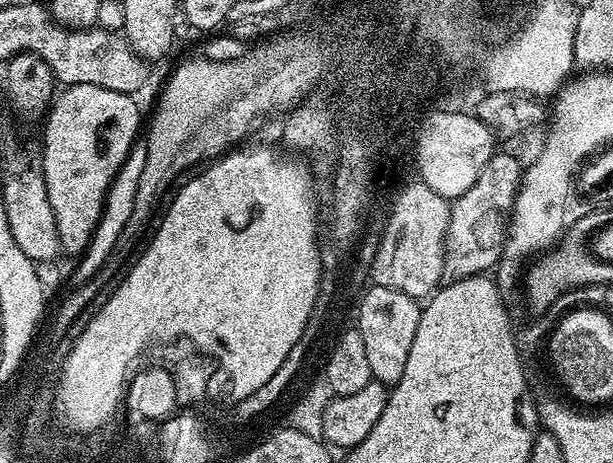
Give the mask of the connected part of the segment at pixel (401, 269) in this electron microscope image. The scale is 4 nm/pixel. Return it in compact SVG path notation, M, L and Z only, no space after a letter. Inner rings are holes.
M414 181L413 184L410 182L400 188L374 257L371 279L376 286L399 289L399 293L407 293L407 297L418 301L432 296L442 286L441 275L446 274L445 234L449 224L450 206L450 200L444 199L439 193L435 193L435 189L431 189L423 182Z

